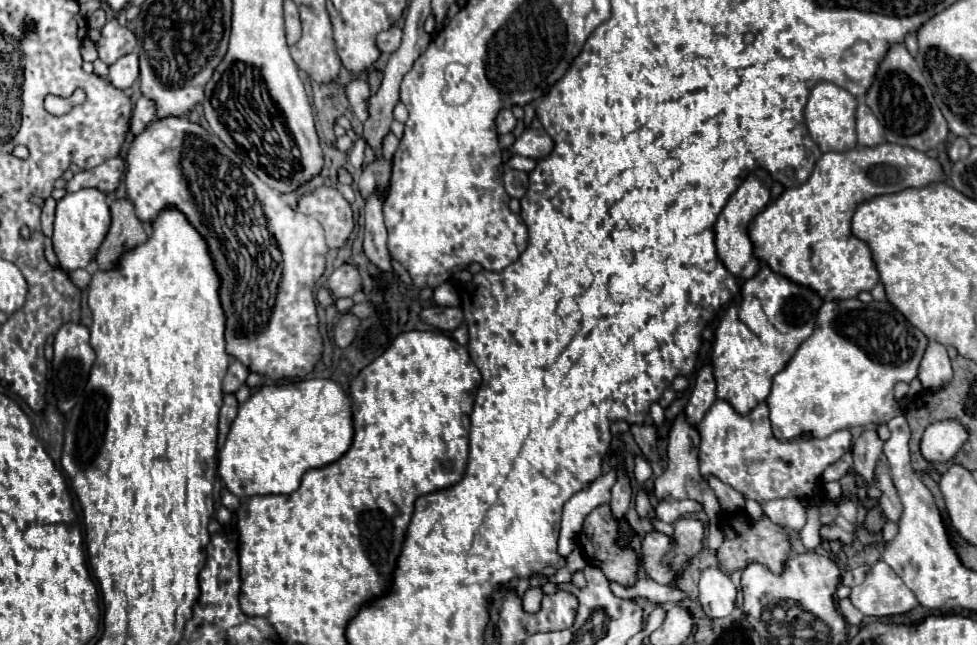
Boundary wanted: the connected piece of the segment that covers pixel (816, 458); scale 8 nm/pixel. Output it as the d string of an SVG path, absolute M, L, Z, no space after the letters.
M716 401L698 425L700 433L700 475L710 475L740 491L746 499L766 503L776 497L820 497L820 473L850 449L850 433L836 431L826 439L802 437L792 443L774 439L766 403L760 403L748 415L738 415L726 401Z

